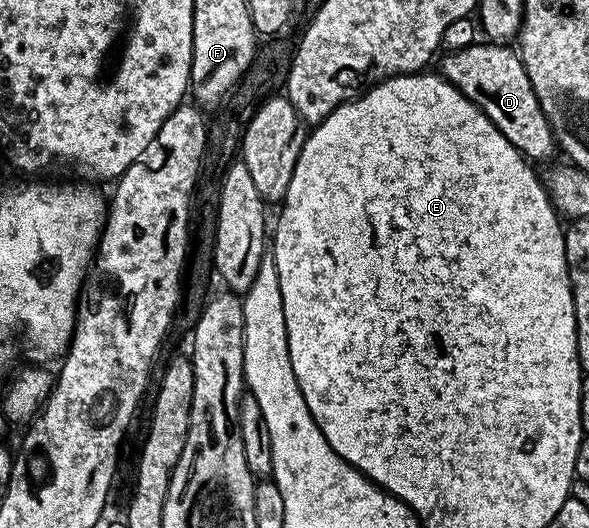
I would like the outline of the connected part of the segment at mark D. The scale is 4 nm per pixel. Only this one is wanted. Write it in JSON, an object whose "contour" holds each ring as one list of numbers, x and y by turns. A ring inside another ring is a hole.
{"contour":[[477,42,457,52,448,52,438,67,439,75,480,107,486,118,490,118,490,122,494,122,494,126,498,126,529,161,548,160,558,152,556,135,548,125,519,55,508,48,511,47,500,42]]}

